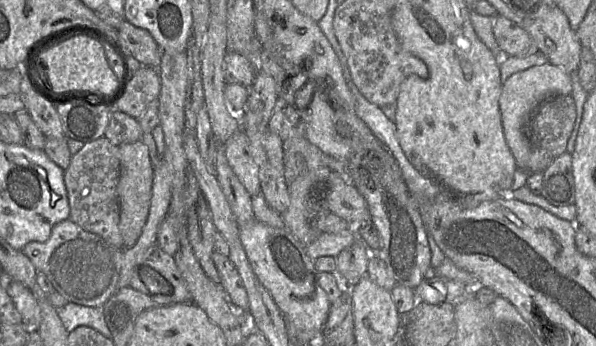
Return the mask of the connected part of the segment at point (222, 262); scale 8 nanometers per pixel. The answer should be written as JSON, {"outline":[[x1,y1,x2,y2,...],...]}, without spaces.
{"outline":[[213,250,211,259,220,276,220,285,235,310,248,312,248,298,238,271,228,256]]}

